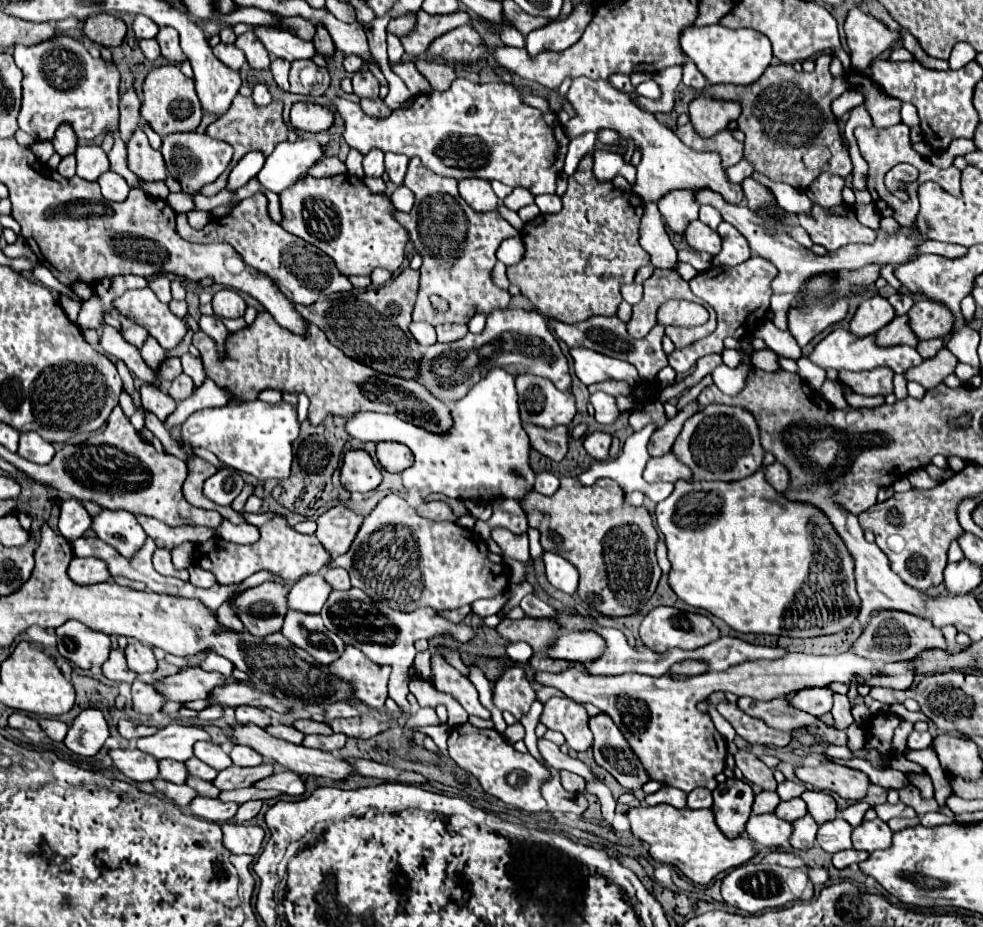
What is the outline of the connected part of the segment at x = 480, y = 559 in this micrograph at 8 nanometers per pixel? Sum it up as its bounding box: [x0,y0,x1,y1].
[325,494,509,612]

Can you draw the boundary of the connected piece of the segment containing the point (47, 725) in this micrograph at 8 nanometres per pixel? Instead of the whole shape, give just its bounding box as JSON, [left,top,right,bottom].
[39,718,67,742]

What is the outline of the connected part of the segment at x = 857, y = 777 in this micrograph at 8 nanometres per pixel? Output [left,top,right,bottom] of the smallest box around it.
[795,762,869,800]

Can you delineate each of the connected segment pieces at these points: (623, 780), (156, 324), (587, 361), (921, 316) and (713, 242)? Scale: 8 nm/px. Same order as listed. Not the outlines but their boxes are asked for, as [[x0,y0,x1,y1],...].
[[589,714,649,788],[113,288,187,350],[569,348,641,386],[907,300,953,340],[685,220,721,256]]

